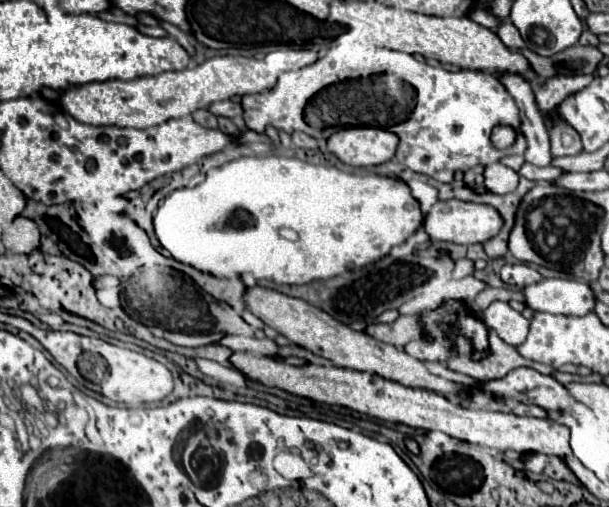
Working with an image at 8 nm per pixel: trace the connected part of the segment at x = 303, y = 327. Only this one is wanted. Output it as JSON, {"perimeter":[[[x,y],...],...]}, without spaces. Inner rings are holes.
{"perimeter":[[[251,286],[243,292],[243,302],[245,302],[245,306],[249,306],[249,310],[259,320],[263,320],[263,324],[275,328],[289,342],[293,342],[301,348],[307,348],[313,354],[323,356],[337,366],[353,368],[353,370],[361,370],[361,372],[373,372],[373,374],[379,374],[387,380],[395,380],[403,386],[427,388],[427,390],[443,392],[447,396],[461,396],[461,394],[467,392],[467,388],[461,386],[461,384],[453,384],[449,380],[433,376],[421,360],[409,356],[405,350],[399,350],[391,344],[379,342],[373,336],[369,336],[367,332],[357,332],[357,330],[349,328],[347,324],[339,324],[339,320],[335,320],[333,316],[327,316],[327,312],[307,304],[305,300],[281,294],[281,292],[271,290],[271,288]]]}

